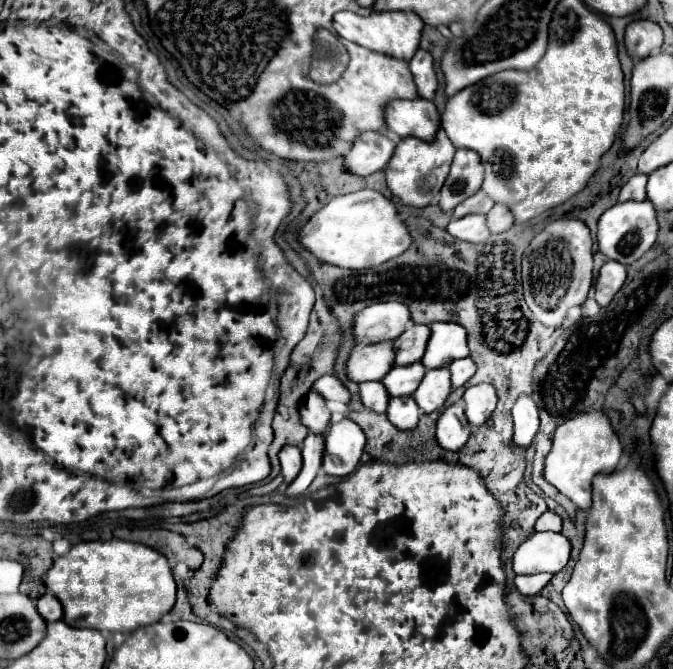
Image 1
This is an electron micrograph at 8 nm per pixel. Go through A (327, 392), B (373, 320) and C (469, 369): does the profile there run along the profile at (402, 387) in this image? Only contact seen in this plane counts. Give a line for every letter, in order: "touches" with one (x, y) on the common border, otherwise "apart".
A: apart
B: apart
C: apart

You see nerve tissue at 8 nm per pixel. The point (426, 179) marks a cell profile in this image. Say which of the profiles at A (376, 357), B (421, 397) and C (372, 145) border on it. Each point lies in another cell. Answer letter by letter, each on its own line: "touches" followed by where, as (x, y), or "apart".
A: apart
B: apart
C: touches (390, 158)

